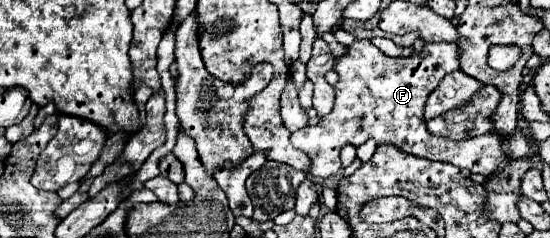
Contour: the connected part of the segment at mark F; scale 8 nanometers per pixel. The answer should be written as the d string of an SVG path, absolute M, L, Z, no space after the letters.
M354 41L348 47L348 55L344 55L336 61L334 71L338 73L340 79L334 85L336 99L334 99L332 111L326 117L322 117L318 125L314 125L314 127L308 125L308 127L292 133L292 137L290 137L292 145L296 149L302 149L304 153L308 153L308 157L312 157L310 175L318 175L318 177L324 177L324 179L334 175L338 171L340 149L344 145L360 147L370 137L376 141L376 145L394 145L396 149L400 149L404 153L410 153L414 157L452 163L460 169L468 169L470 173L482 173L486 177L494 171L494 167L498 167L502 163L502 157L506 157L508 151L512 151L512 159L528 157L532 153L532 141L522 131L514 131L508 139L500 139L496 133L486 133L486 135L466 139L466 141L452 141L452 139L444 139L444 137L436 137L436 135L428 133L424 113L422 113L424 103L428 99L428 93L444 79L444 75L448 75L452 71L458 71L456 43L424 43L422 51L414 53L410 57L388 57L378 47L374 47L370 41Z

